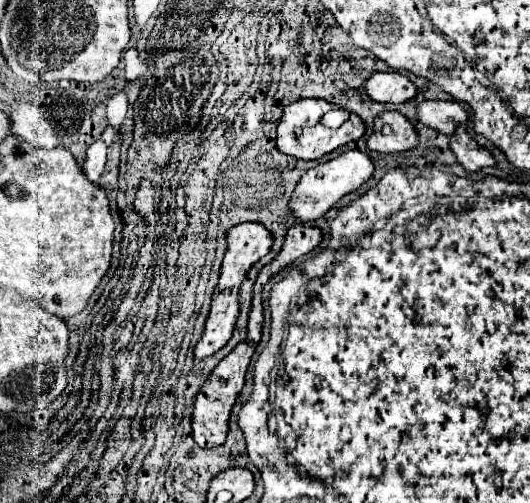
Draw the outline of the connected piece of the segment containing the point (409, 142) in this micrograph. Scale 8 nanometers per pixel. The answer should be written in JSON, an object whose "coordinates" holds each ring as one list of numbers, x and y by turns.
{"coordinates":[[389,110,375,118,367,148,377,152,403,152,413,146,417,146,415,126,401,112]]}

